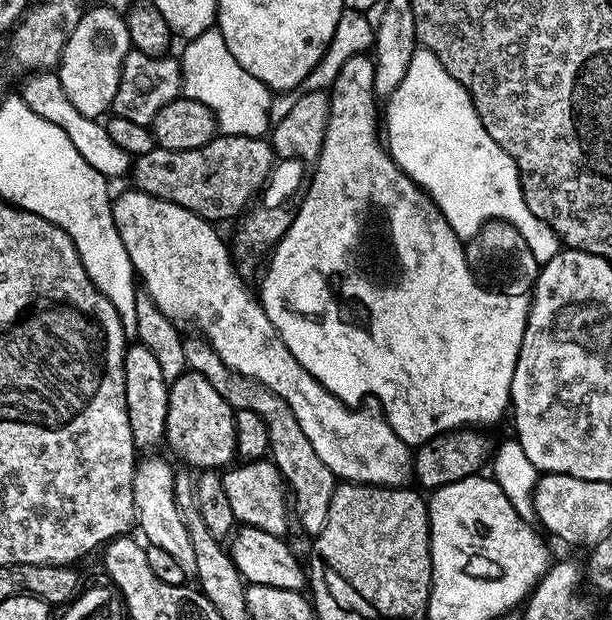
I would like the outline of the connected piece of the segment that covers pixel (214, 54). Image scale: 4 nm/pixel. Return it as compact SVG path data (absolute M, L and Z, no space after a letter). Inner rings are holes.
M216 27L209 28L199 37L188 40L184 46L182 55L179 55L184 98L197 100L201 104L207 105L213 111L218 130L224 135L263 137L271 127L269 117L273 93L265 83L259 81L257 77L251 76L251 73L239 65L239 61L232 56L227 43L223 40L221 31Z

